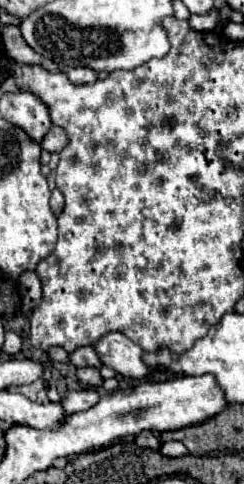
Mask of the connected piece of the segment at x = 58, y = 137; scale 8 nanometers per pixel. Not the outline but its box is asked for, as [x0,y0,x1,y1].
[40,126,68,152]

